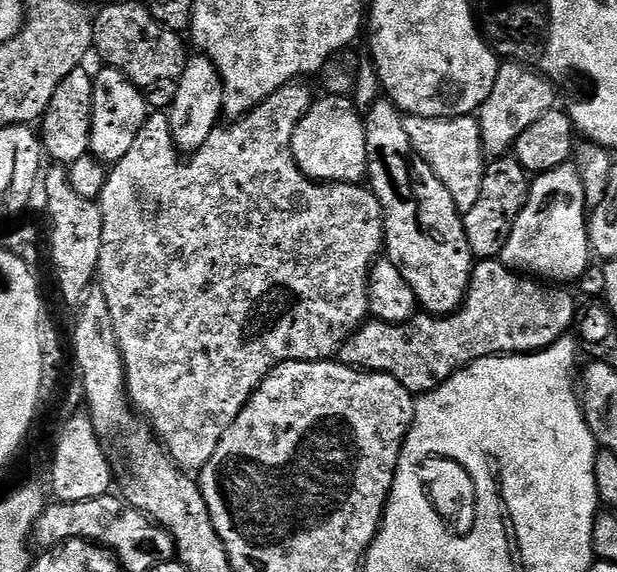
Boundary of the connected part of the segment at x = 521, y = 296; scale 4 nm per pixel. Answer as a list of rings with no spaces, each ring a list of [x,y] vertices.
[[[483,259],[472,269],[471,288],[467,291],[467,299],[455,312],[432,315],[423,311],[399,325],[388,321],[368,320],[339,348],[337,359],[343,365],[350,365],[352,369],[387,373],[401,382],[413,395],[431,393],[453,374],[460,373],[466,365],[475,361],[500,355],[540,353],[562,337],[568,336],[577,321],[576,294],[566,293],[563,289],[566,288],[552,287],[522,272],[508,269],[502,260]]]

